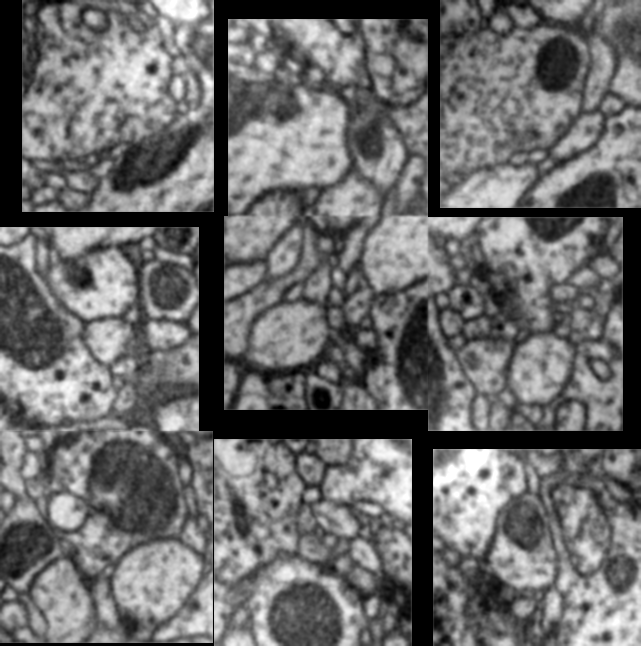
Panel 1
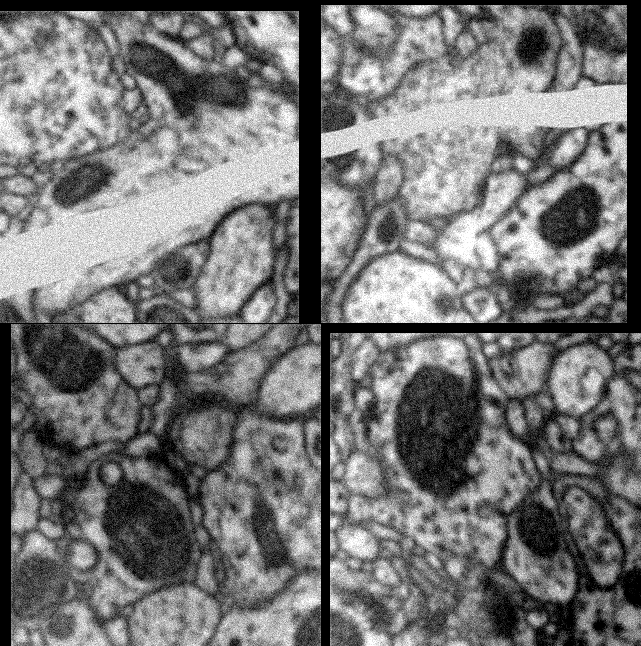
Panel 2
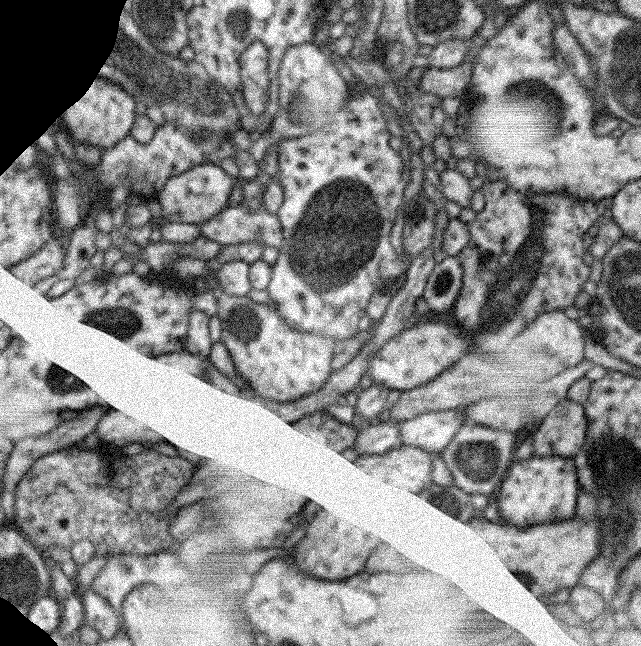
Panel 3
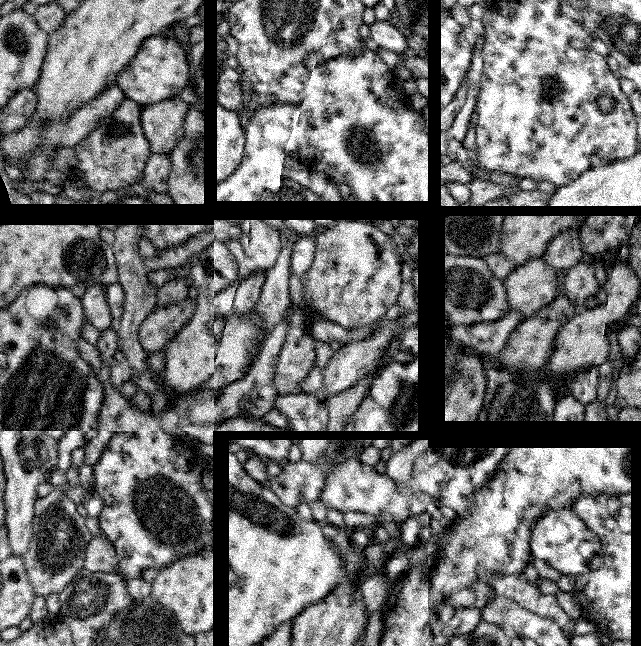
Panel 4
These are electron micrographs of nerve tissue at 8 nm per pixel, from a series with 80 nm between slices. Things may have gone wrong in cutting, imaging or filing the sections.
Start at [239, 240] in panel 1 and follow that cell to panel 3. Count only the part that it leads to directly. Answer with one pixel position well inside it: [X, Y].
[337, 540]

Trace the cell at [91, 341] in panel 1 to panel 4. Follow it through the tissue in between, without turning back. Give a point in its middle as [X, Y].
[165, 122]

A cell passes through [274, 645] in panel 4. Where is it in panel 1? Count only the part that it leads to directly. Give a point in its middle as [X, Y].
[184, 234]

